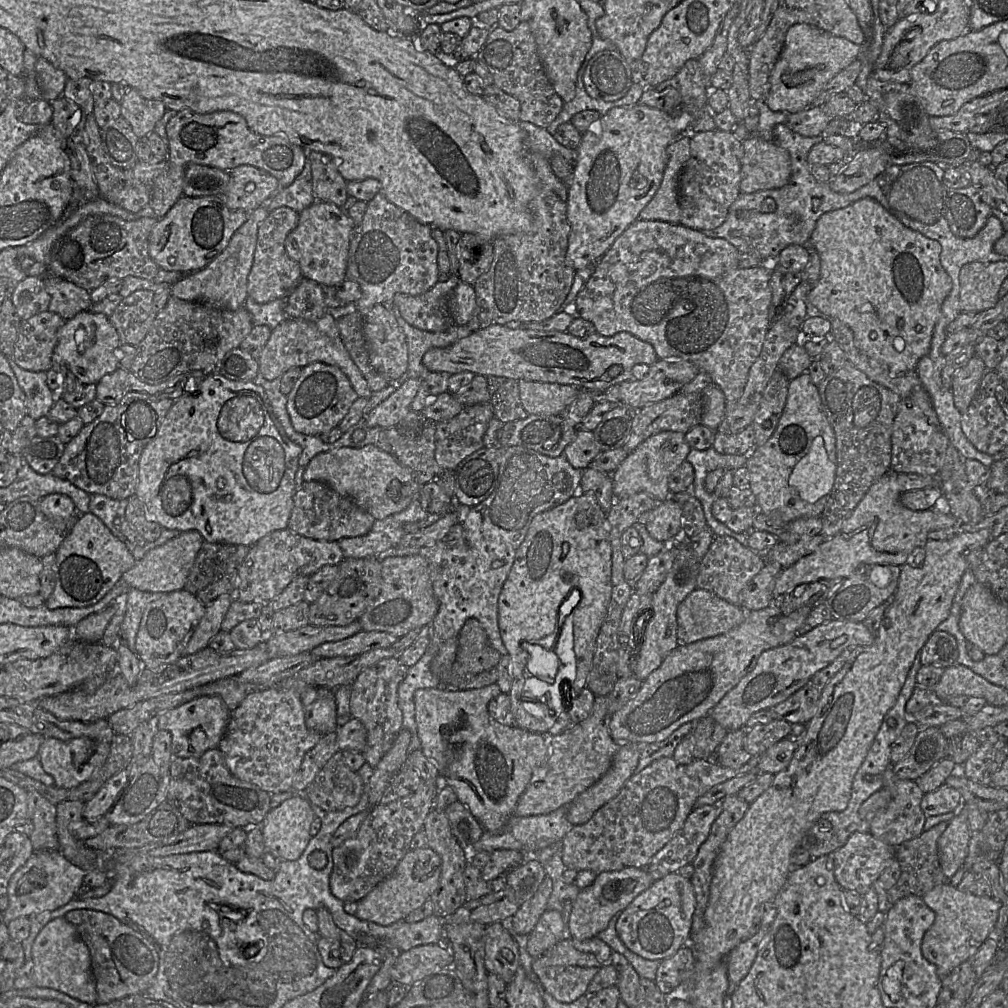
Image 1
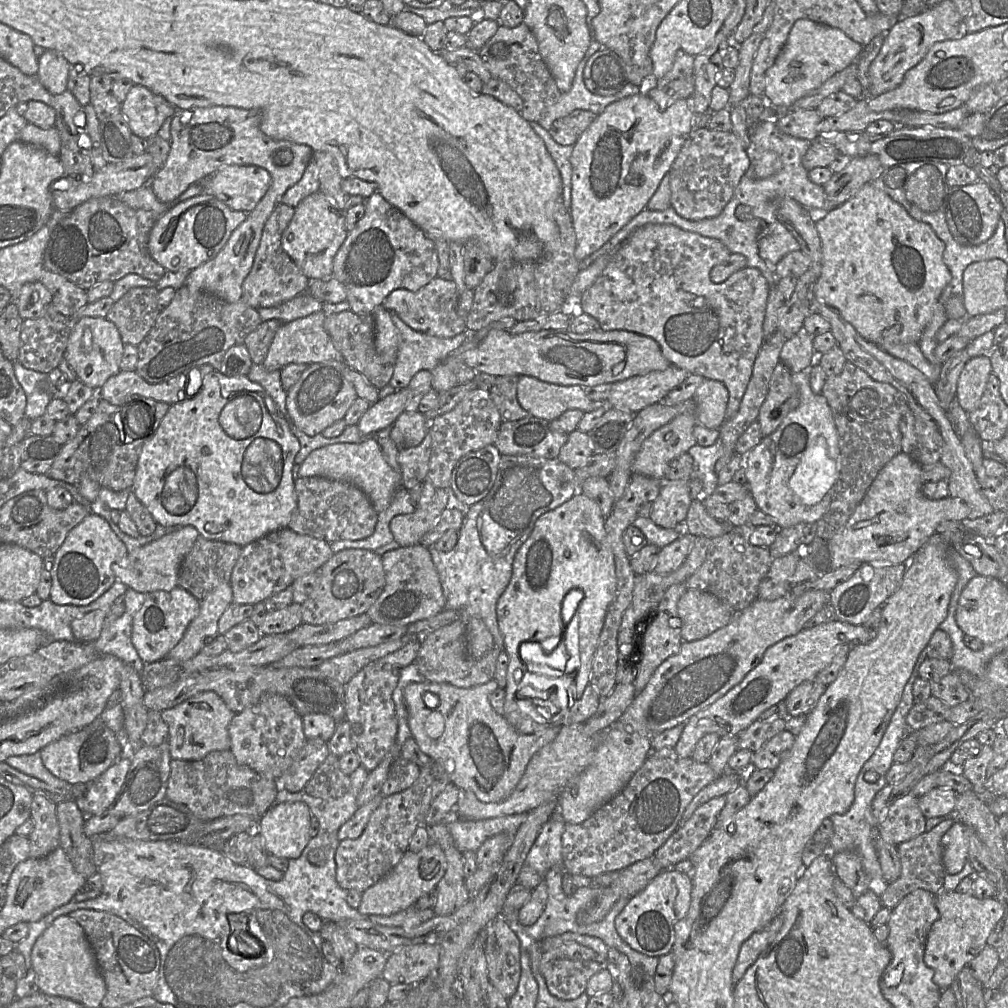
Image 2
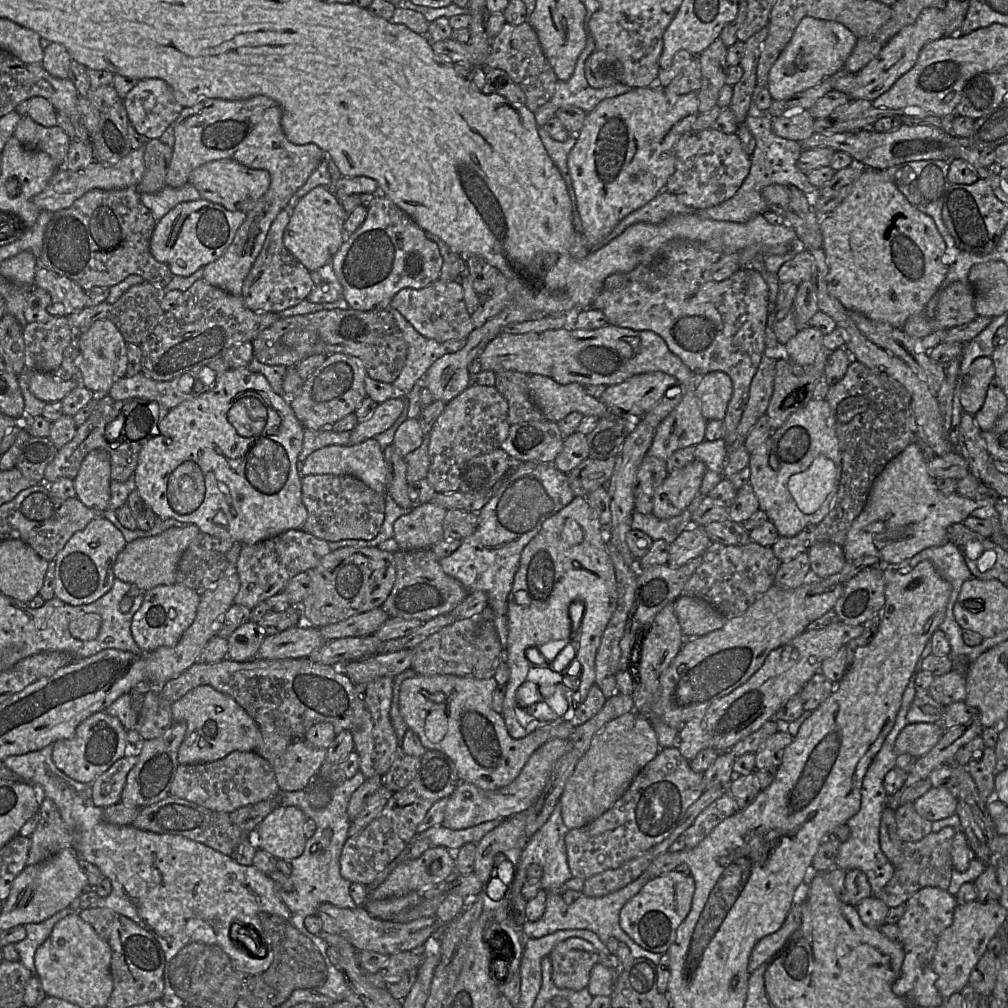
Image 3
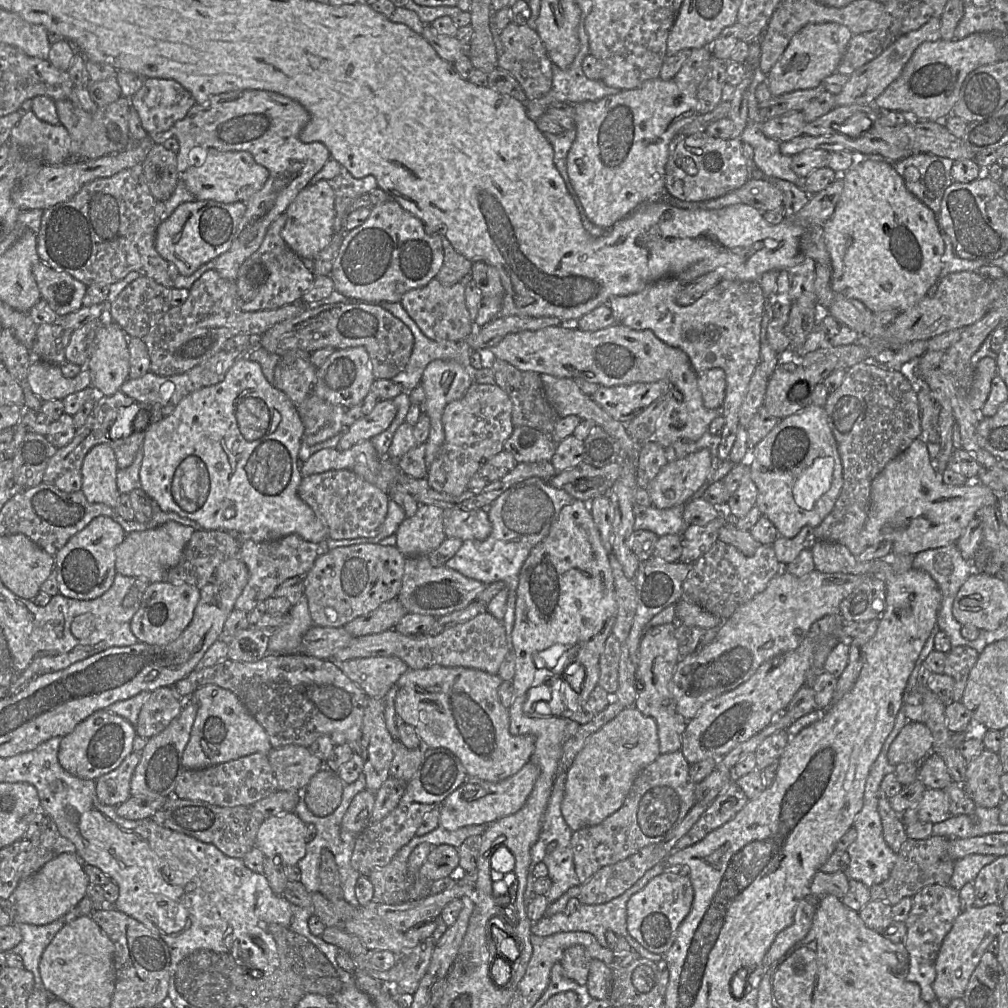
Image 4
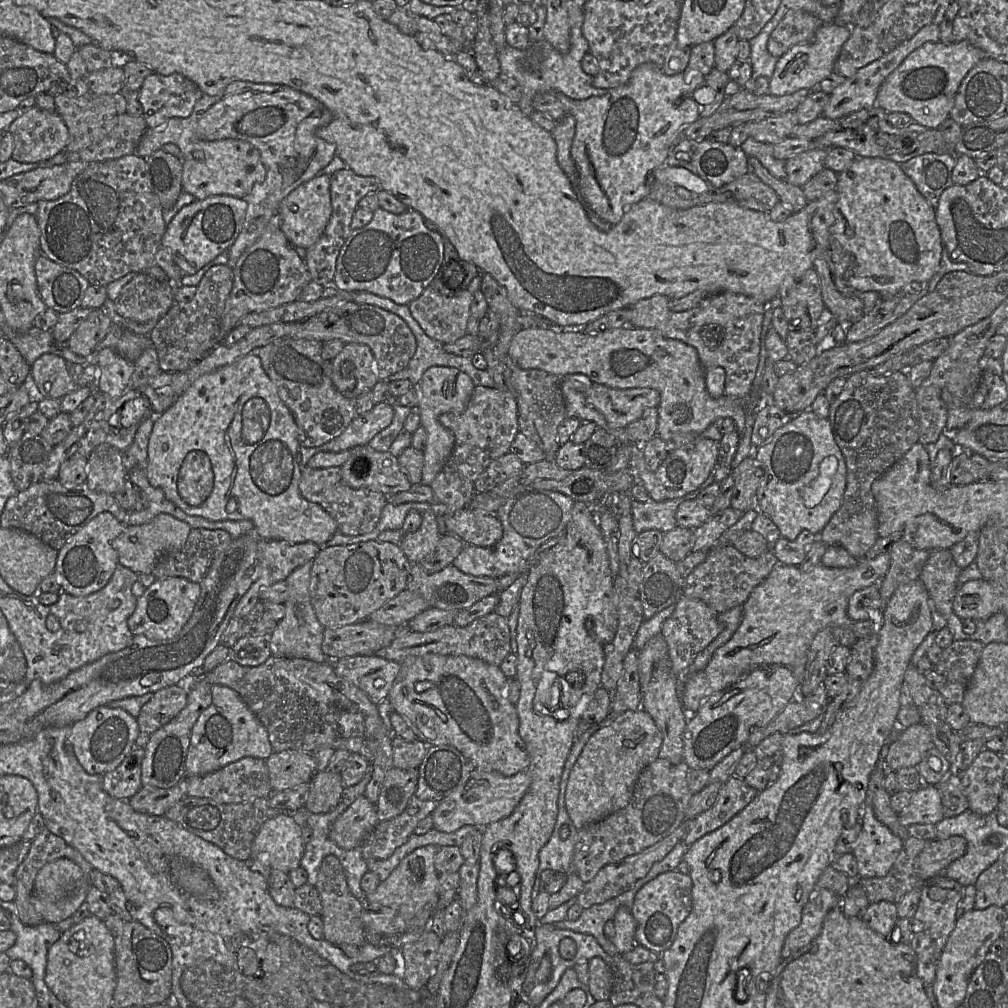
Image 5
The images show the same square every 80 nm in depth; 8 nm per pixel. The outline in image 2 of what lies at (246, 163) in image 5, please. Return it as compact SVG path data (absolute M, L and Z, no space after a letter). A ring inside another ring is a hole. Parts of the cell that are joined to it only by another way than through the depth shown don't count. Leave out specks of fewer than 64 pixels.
M224 165L197 183L202 184L202 194L214 196L232 210L250 212L268 191L271 180L270 173L256 165Z

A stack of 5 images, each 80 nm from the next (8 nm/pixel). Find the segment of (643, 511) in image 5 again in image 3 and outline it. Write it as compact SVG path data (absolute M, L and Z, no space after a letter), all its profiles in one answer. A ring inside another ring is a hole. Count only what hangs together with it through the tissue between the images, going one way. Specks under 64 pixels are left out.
M693 504L678 516L661 520L652 513L642 514L634 511L631 528L646 533L653 541L663 539L668 543L672 543L684 530L692 526L692 512Z

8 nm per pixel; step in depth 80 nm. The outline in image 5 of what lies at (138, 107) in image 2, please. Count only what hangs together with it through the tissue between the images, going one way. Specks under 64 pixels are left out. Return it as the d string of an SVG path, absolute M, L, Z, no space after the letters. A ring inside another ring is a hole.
M153 73L144 80L139 90L139 102L143 107L142 116L149 129L160 128L170 119L189 117L195 104L203 95L194 82L181 74L164 76Z

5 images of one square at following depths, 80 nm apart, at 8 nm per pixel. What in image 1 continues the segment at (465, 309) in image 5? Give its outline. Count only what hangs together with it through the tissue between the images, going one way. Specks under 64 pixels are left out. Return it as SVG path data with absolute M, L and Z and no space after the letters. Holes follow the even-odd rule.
M450 274L446 281L438 281L423 294L411 296L398 293L392 302L410 325L428 332L444 331L453 324L448 300L460 281L457 275Z

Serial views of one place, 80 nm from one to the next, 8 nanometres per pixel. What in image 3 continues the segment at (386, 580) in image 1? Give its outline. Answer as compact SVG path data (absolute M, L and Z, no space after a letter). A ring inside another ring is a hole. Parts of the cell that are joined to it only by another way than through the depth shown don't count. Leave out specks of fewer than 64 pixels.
M431 549L398 550L393 553L396 580L380 608L389 618L418 619L426 622L448 614L461 603L469 591L455 578L447 575Z

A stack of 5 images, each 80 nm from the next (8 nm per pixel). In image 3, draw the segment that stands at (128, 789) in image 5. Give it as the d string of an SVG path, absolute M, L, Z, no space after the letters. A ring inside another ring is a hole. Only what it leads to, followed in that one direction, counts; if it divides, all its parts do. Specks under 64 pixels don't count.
M137 751L129 752L93 780L90 787L95 806L106 808L119 802L127 774L137 760Z

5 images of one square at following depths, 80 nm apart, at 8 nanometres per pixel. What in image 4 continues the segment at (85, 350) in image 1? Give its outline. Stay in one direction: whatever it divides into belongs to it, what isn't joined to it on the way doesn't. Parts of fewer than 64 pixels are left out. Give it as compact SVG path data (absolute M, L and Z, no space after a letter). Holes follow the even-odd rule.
M114 321L103 323L97 330L93 351L86 367L91 374L91 386L97 395L111 396L120 391L123 383L129 379L130 353L128 349L128 336Z

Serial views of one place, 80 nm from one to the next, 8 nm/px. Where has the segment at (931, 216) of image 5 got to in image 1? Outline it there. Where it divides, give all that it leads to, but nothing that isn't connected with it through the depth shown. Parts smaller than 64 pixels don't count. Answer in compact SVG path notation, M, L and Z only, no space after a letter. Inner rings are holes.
M872 198L860 199L847 207L833 210L823 214L813 230L809 247L815 251L820 259L820 276L807 295L808 304L812 312L827 318L837 318L846 324L853 332L854 343L861 353L867 357L885 363L891 372L905 373L915 370L919 360L928 354L931 346L935 324L940 316L941 305L951 291L952 280L944 270L941 261L941 244L930 239L920 232L914 231L903 225L895 216L888 212L879 202Z

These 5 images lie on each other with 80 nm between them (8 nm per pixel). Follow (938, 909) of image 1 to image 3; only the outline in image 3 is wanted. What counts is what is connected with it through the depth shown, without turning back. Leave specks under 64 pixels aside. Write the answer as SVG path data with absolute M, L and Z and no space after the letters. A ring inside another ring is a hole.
M977 900L955 907L953 922L938 937L931 969L938 975L935 988L944 1000L958 993L968 985L971 971L987 950L989 941L999 934L1006 918L1006 910L999 901L979 902Z

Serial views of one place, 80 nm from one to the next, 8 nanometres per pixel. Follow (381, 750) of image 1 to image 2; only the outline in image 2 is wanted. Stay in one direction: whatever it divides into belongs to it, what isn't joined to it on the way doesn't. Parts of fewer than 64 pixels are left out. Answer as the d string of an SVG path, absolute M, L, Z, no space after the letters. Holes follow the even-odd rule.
M372 662L358 672L345 686L345 720L348 721L354 742L354 752L359 756L361 765L370 773L391 751L396 742L398 721L395 704L392 699L399 680L400 669Z

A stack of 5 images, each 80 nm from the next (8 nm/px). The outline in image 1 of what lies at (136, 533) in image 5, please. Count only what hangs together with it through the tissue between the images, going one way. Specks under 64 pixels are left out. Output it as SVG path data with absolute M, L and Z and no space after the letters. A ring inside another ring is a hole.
M196 530L181 532L177 537L147 552L132 568L122 574L121 581L128 589L136 588L147 592L169 593L182 590L203 542L201 534Z

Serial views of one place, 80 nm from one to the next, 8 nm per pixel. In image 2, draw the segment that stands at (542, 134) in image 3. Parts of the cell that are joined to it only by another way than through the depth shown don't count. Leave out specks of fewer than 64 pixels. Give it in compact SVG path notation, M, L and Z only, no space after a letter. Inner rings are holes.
M530 122L531 127L536 132L536 134L543 140L545 147L552 157L553 161L555 162L562 181L563 186L563 202L567 211L569 213L569 217L571 218L570 214L570 207L571 207L571 180L572 180L572 165L570 161L570 157L573 151L573 146L568 145L560 145L558 144L550 135L550 133L544 129L539 123L537 122Z

